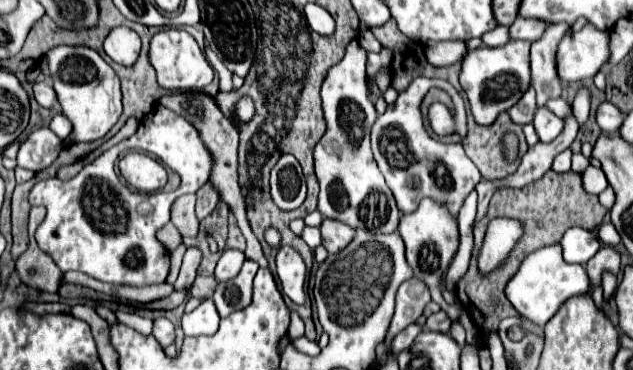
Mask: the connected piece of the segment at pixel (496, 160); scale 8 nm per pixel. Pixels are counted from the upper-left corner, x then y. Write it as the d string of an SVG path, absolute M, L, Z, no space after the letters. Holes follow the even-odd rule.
M500 113L500 115L498 115L498 119L494 121L494 125L490 125L490 127L474 125L472 115L468 115L468 133L466 133L466 137L454 135L454 137L452 137L452 141L462 143L462 147L464 147L464 151L466 151L466 155L468 155L468 157L472 159L472 163L478 167L480 175L482 175L484 179L490 179L490 181L494 181L494 179L504 179L504 177L512 175L512 173L518 169L518 163L520 163L522 155L528 151L528 145L526 145L526 139L524 139L522 127L520 127L520 125L516 125L516 123L512 123L512 119L510 119L510 115L508 115L508 113ZM506 133L514 133L514 135L518 137L518 141L520 141L520 143L518 143L518 159L516 159L514 163L508 163L508 161L506 161L506 157L504 157L504 143L502 143L502 139L504 139L504 135L506 135Z

